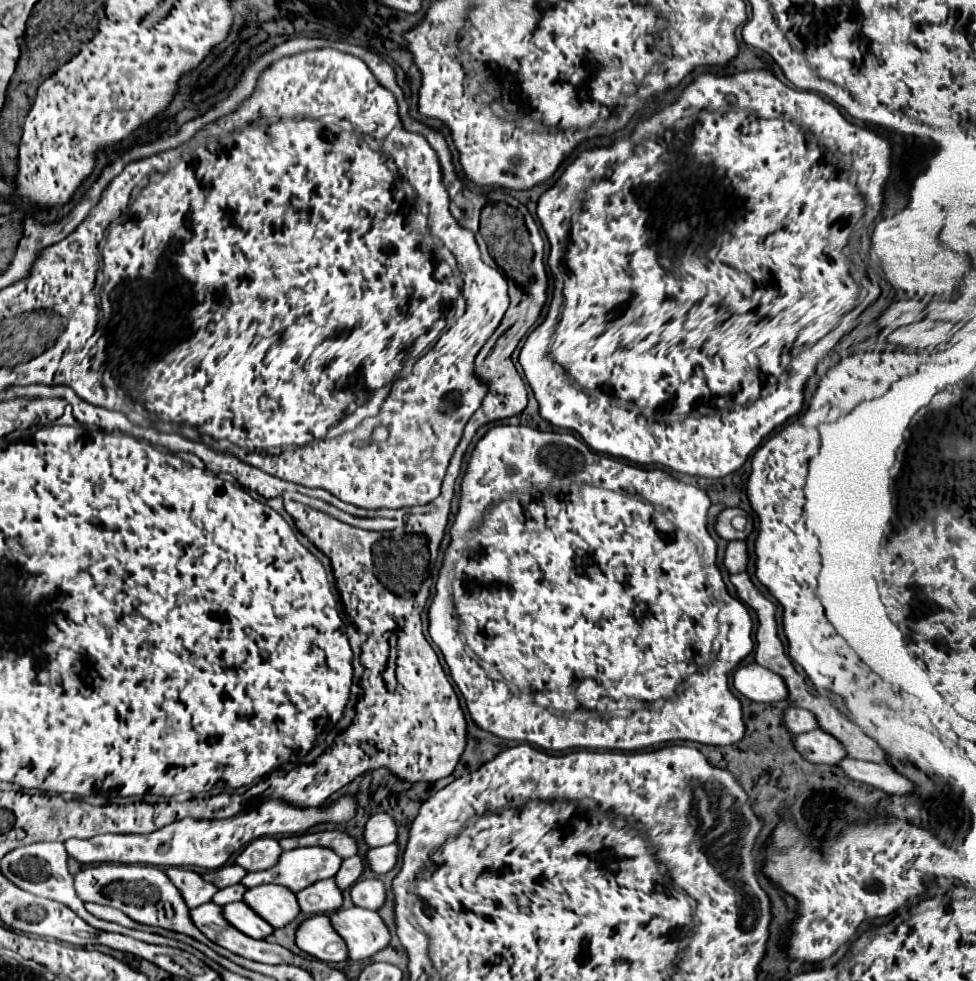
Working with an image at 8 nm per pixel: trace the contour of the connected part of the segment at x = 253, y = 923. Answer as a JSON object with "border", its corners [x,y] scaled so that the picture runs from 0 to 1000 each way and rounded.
{"border":[[[238,919],[238,922],[232,922],[227,926],[230,930],[230,936],[242,946],[246,948],[248,952],[256,954],[256,956],[262,956],[262,958],[270,958],[273,954],[277,954],[281,950],[281,946],[268,938],[262,930],[258,930],[250,919]]]}

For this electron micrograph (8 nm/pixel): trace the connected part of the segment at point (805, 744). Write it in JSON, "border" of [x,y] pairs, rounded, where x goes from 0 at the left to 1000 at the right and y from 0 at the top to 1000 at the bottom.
{"border":[[[830,744],[824,748],[811,750],[814,762],[832,779],[859,779],[867,771],[867,765],[855,750],[842,746],[842,744]]]}

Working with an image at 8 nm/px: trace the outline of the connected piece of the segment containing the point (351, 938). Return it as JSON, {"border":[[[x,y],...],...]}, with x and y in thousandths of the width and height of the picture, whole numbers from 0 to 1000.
{"border":[[[361,924],[336,932],[340,946],[357,964],[357,979],[375,979],[400,960],[398,946],[383,928]]]}

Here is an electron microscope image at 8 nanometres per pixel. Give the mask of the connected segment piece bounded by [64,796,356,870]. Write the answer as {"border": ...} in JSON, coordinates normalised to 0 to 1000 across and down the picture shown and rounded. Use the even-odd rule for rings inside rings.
{"border":[[[350,811],[338,824],[297,824],[289,815],[277,815],[264,824],[246,828],[236,836],[182,836],[154,850],[107,850],[90,856],[68,856],[70,873],[84,881],[94,879],[125,879],[125,881],[154,881],[154,883],[205,883],[213,887],[227,885],[238,871],[248,866],[262,854],[285,850],[307,850],[326,838],[355,838],[365,828],[365,815]]]}

